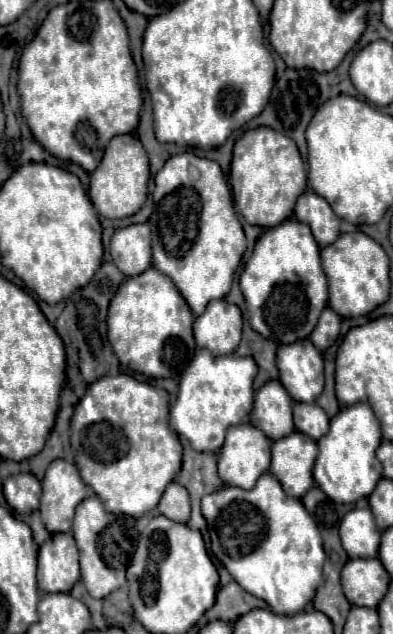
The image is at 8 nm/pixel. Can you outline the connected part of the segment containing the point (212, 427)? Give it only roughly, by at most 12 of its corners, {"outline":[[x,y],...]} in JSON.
{"outline":[[196,350],[170,428],[220,450],[252,410],[252,358]]}

